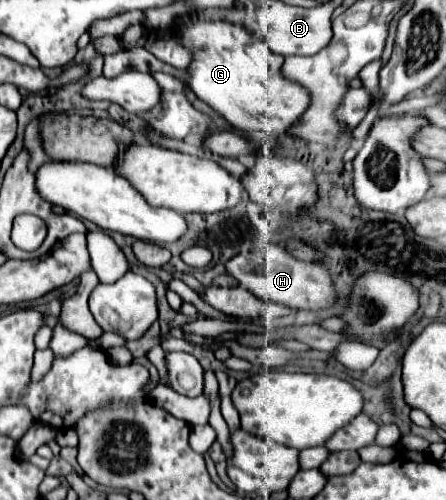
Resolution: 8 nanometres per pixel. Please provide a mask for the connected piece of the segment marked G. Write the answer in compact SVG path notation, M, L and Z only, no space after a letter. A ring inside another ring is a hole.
M195 22L181 28L179 38L195 54L187 72L189 88L199 100L207 102L237 130L259 130L277 142L291 138L301 144L301 140L293 138L289 130L311 104L311 94L307 94L307 88L299 86L299 82L291 82L283 76L283 56L273 54L263 38L227 22Z

